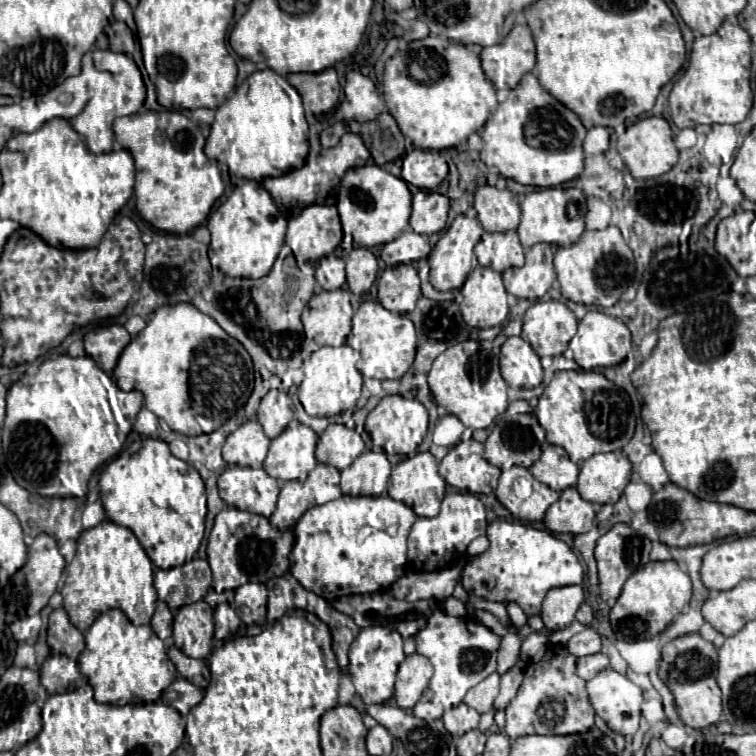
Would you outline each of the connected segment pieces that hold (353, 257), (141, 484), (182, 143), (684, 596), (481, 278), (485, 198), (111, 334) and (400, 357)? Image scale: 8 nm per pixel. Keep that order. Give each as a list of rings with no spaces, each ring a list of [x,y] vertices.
[[[364,247],[352,249],[352,253],[346,257],[346,275],[352,293],[356,295],[366,293],[378,275],[378,261],[372,255],[372,251]]]
[[[166,441],[132,443],[104,467],[98,485],[108,519],[128,527],[156,567],[170,569],[194,557],[205,533],[206,488],[190,463],[170,453]]]
[[[146,111],[138,112],[132,117],[118,117],[114,121],[116,141],[132,153],[136,163],[136,209],[140,215],[160,231],[166,233],[188,233],[194,227],[206,221],[212,205],[224,193],[224,183],[216,159],[208,159],[204,155],[204,137],[196,123],[192,123],[180,111]]]
[[[656,561],[648,563],[628,581],[624,583],[624,589],[616,601],[616,605],[610,609],[610,625],[620,641],[640,641],[640,639],[652,639],[656,637],[678,613],[684,611],[684,607],[690,603],[692,597],[692,583],[688,573],[684,573],[676,561]]]
[[[476,267],[466,283],[460,289],[462,295],[462,303],[460,303],[460,313],[464,317],[464,321],[470,327],[478,327],[478,329],[488,329],[494,325],[502,325],[504,319],[508,317],[508,293],[502,285],[502,275],[490,267]]]
[[[484,185],[474,193],[474,209],[478,213],[478,221],[486,231],[514,231],[520,223],[520,205],[516,195],[508,189],[498,191],[496,187]]]
[[[122,325],[96,327],[90,329],[84,337],[86,353],[98,363],[98,367],[106,375],[112,375],[112,369],[116,367],[116,361],[128,343],[130,343],[130,335]]]
[[[366,301],[352,317],[352,333],[360,339],[360,361],[356,367],[364,377],[374,377],[380,381],[400,379],[414,363],[416,331],[406,315],[392,313],[376,301]]]

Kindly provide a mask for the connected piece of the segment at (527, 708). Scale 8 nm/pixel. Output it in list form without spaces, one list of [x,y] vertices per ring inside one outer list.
[[[550,645],[546,655],[528,669],[528,675],[524,677],[518,695],[506,707],[506,735],[510,739],[522,735],[574,735],[586,733],[590,729],[594,729],[594,709],[588,701],[584,679],[576,675],[576,657],[568,653],[564,645]]]

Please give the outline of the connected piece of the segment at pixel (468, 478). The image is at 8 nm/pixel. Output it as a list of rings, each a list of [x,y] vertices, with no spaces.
[[[470,439],[454,445],[440,461],[440,475],[444,481],[468,493],[492,493],[500,479],[500,469],[490,465],[484,457],[482,443]]]

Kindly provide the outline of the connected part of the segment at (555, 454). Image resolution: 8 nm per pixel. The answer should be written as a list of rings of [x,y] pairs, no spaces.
[[[546,445],[542,457],[530,467],[530,473],[544,485],[554,491],[564,491],[566,487],[574,487],[578,479],[578,465],[572,463],[564,449],[556,445]]]

